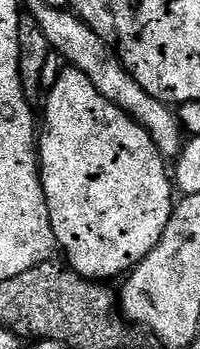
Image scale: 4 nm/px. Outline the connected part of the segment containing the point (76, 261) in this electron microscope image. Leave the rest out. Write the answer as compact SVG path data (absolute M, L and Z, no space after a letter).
M71 67L61 68L54 87L47 90L46 97L48 97L48 102L44 105L42 132L38 137L38 164L40 182L46 195L46 203L50 211L50 223L56 236L57 246L61 250L64 248L64 253L68 256L66 258L67 264L78 275L91 281L112 283L115 277L121 276L120 278L123 278L131 273L136 266L142 263L142 259L146 259L146 255L150 255L150 251L154 251L158 239L162 239L162 231L166 231L166 223L170 223L174 208L174 200L172 201L174 181L170 176L169 166L168 169L164 166L167 165L166 159L158 151L154 139L150 139L148 132L133 117L126 115L126 111L122 111L117 105L110 103L110 99L103 97L98 91L98 87L94 87L94 83L90 83L90 79L86 79L86 75L82 75L82 71Z

